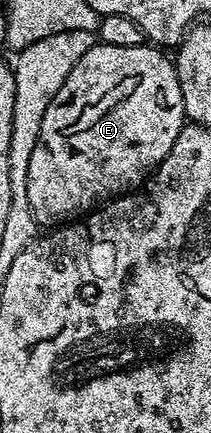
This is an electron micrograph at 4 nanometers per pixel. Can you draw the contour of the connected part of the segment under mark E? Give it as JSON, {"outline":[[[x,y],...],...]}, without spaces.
{"outline":[[[100,41],[94,42],[83,57],[79,57],[79,65],[71,69],[67,81],[63,81],[63,89],[55,93],[47,113],[43,115],[43,129],[39,129],[39,141],[35,145],[35,153],[31,153],[31,161],[27,167],[27,199],[31,201],[31,213],[35,221],[42,228],[56,229],[70,221],[76,221],[89,214],[90,211],[140,188],[145,180],[157,170],[157,166],[171,153],[171,145],[175,145],[175,137],[186,125],[185,106],[183,105],[183,89],[179,89],[179,77],[174,60],[169,59],[164,50],[153,45],[139,47],[122,47],[120,45],[107,45]]]}

